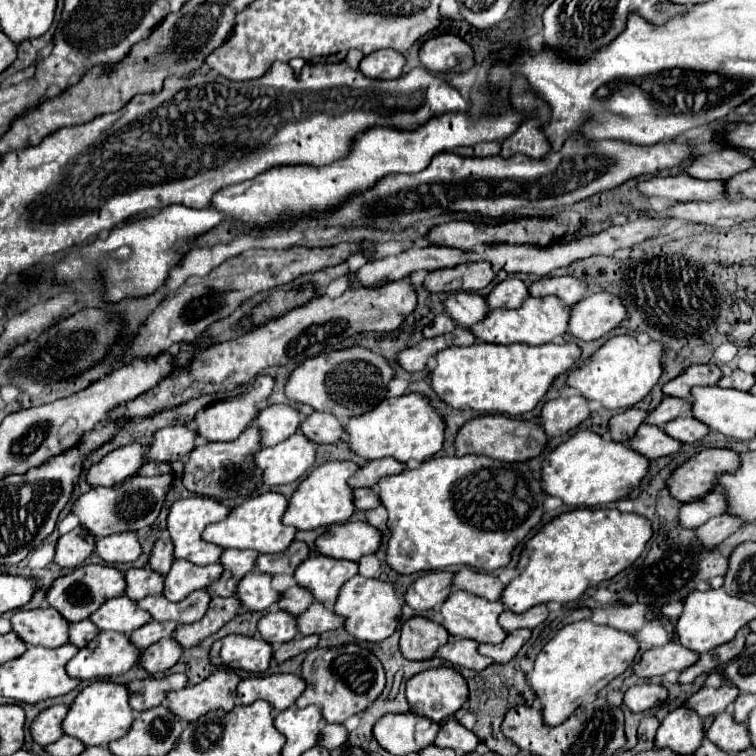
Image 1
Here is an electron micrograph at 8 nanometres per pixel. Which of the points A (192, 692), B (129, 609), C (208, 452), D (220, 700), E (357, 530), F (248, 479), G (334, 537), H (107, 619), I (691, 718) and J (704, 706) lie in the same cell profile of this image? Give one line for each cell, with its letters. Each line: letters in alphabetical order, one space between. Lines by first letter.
A D
B H
C F
E G
I
J

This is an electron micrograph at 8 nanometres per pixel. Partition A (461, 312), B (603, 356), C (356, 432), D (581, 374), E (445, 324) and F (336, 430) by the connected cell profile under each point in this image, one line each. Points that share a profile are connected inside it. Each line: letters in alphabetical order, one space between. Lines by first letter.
A
B D
C
E
F

